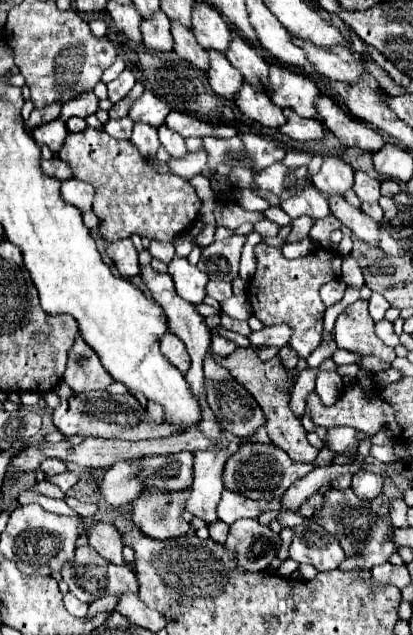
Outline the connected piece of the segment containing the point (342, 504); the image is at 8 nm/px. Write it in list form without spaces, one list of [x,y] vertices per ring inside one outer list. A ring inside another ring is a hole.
[[[330,489],[324,493],[324,507],[322,511],[314,513],[316,523],[324,525],[326,531],[332,535],[338,535],[338,541],[342,543],[346,551],[346,563],[342,563],[340,569],[372,569],[374,565],[380,565],[388,561],[392,553],[396,553],[394,543],[390,543],[390,531],[392,523],[388,517],[388,497],[378,495],[372,501],[362,501],[354,495],[352,489]]]

